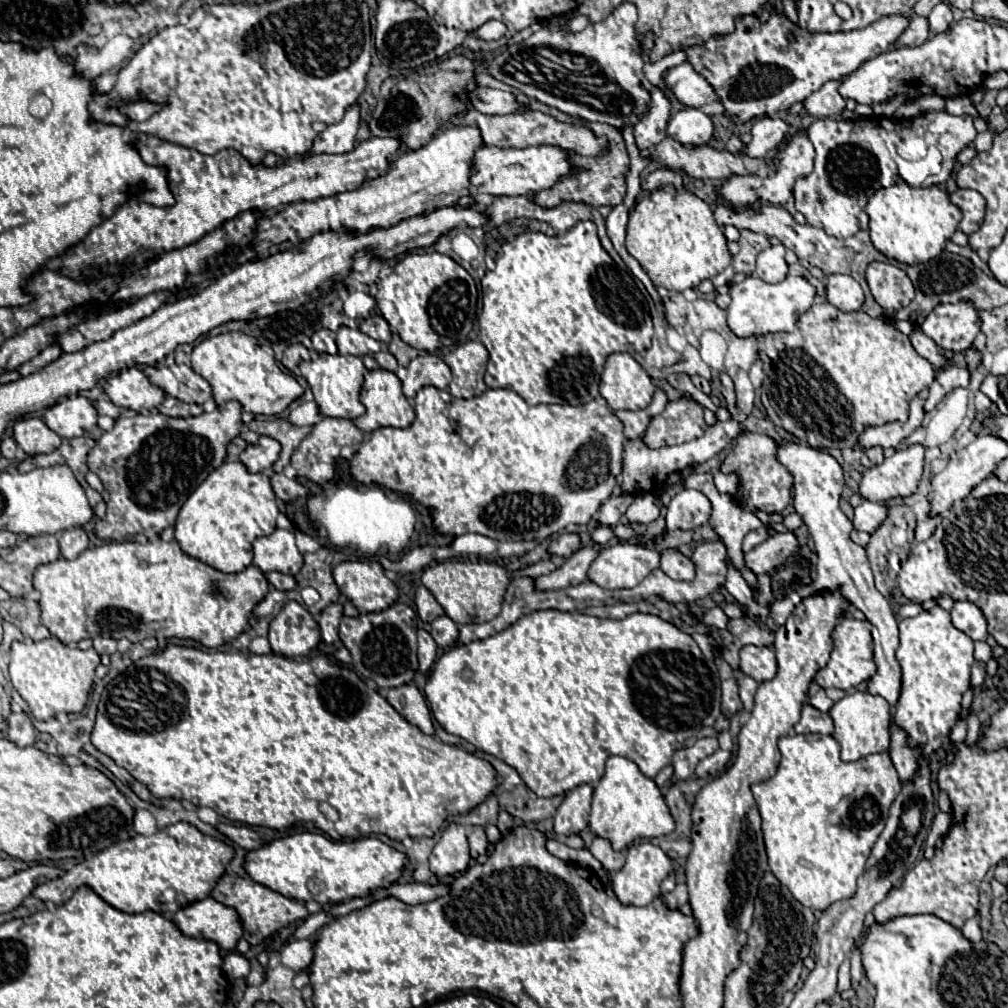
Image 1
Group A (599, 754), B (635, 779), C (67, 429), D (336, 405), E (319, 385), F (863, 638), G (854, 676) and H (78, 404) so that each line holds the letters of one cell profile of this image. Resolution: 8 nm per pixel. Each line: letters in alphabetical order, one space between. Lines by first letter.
A
B
C H
D E
F G

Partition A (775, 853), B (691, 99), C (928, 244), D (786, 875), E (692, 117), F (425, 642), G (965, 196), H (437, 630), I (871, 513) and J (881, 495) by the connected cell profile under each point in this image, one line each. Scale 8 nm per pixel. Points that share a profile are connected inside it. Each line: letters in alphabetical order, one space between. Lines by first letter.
A D
B
C
E
F
G
H
I
J

